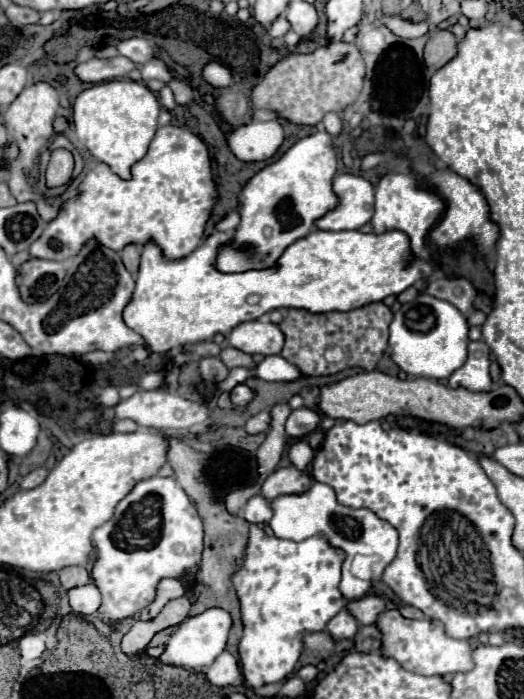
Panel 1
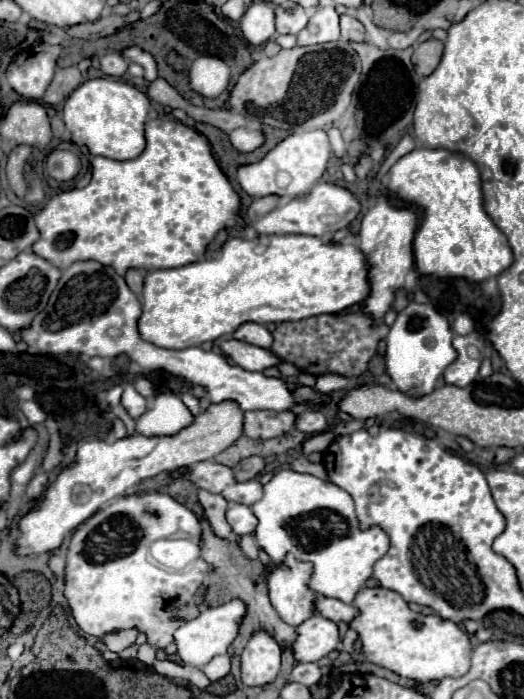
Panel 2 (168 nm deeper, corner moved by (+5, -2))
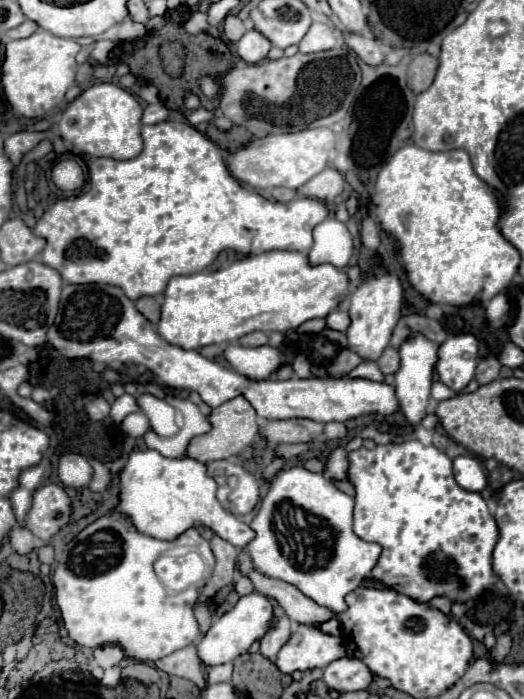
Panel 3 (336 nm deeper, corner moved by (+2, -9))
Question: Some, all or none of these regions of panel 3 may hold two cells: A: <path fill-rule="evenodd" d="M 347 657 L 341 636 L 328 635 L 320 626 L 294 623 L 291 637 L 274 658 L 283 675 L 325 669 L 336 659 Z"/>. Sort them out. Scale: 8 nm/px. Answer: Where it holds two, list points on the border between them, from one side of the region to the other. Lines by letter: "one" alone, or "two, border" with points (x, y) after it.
A: one

